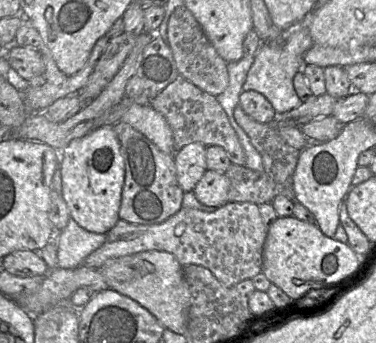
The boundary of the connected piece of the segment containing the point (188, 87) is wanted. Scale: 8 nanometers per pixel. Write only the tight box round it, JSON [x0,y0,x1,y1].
[150,74,245,166]

